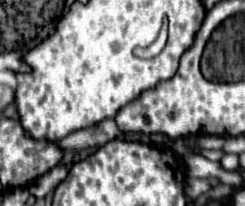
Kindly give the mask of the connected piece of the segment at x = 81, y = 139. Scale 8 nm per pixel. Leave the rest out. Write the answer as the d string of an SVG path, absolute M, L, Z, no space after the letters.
M107 118L107 120L101 120L99 124L91 126L91 128L83 128L83 130L77 130L77 132L71 132L69 136L65 136L63 140L59 140L59 146L63 150L83 150L83 148L89 148L89 146L101 146L113 138L119 138L121 132L115 124L113 118Z

